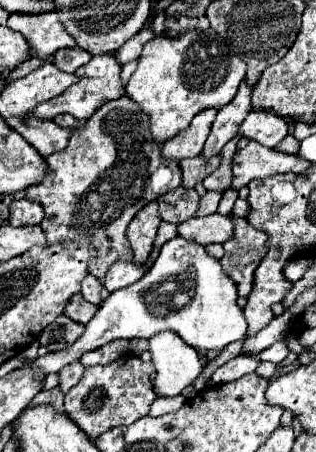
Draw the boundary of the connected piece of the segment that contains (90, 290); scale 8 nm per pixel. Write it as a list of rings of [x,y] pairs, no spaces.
[[[87,276],[87,278],[83,280],[83,284],[81,284],[81,294],[83,294],[83,298],[89,300],[89,302],[93,302],[95,306],[101,306],[101,302],[103,302],[101,290],[103,290],[103,286],[101,286],[99,278],[95,278],[95,276]]]

